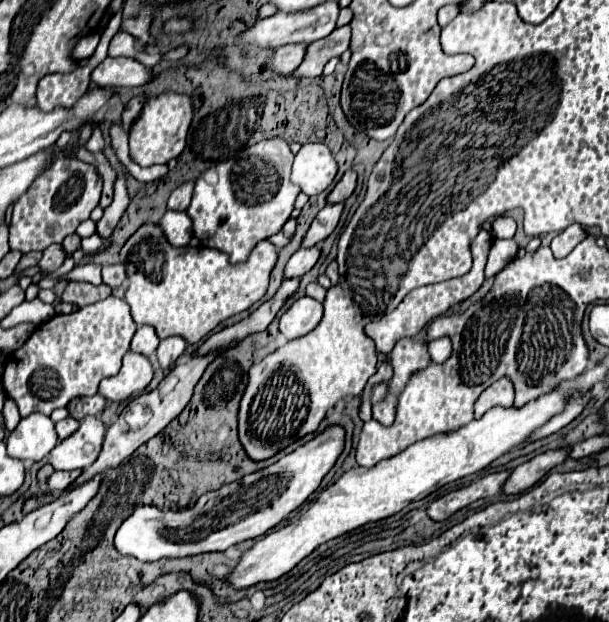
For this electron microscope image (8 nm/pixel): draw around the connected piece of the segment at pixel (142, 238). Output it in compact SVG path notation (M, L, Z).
M143 225L123 245L121 263L129 273L125 301L131 307L133 321L137 325L151 325L159 339L179 335L193 345L221 321L247 311L265 295L277 263L277 249L269 241L261 241L245 263L231 265L229 257L217 249L177 249L165 241L159 225Z

